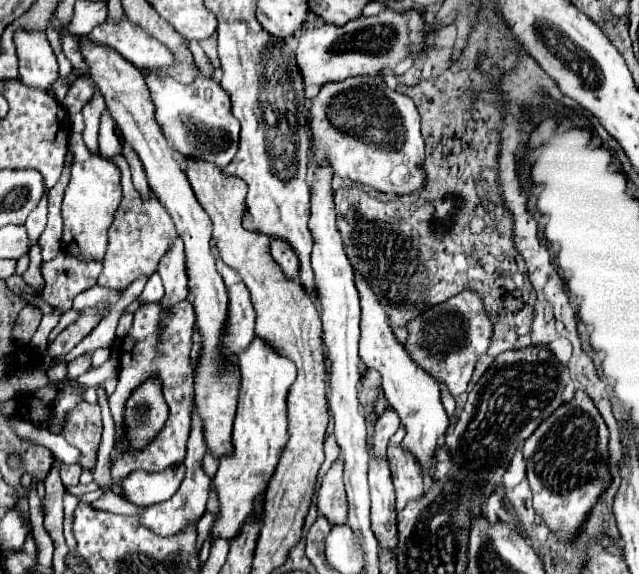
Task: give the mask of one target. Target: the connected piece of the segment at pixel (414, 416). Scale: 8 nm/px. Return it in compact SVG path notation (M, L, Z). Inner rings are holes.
M353 270L353 272L355 272L355 286L359 292L359 300L361 300L359 356L367 368L373 368L381 374L381 390L385 394L387 402L399 414L399 418L407 430L403 446L407 450L411 450L413 456L417 458L417 462L427 470L429 466L433 466L431 458L435 454L437 438L441 438L449 428L449 418L447 418L447 412L439 398L439 386L427 372L419 370L419 366L415 366L415 362L411 362L411 356L407 354L403 344L399 344L399 340L395 338L395 334L389 326L389 318L387 318L383 306L379 304L375 292L371 290L369 282L363 278L363 274L359 274L359 270Z

